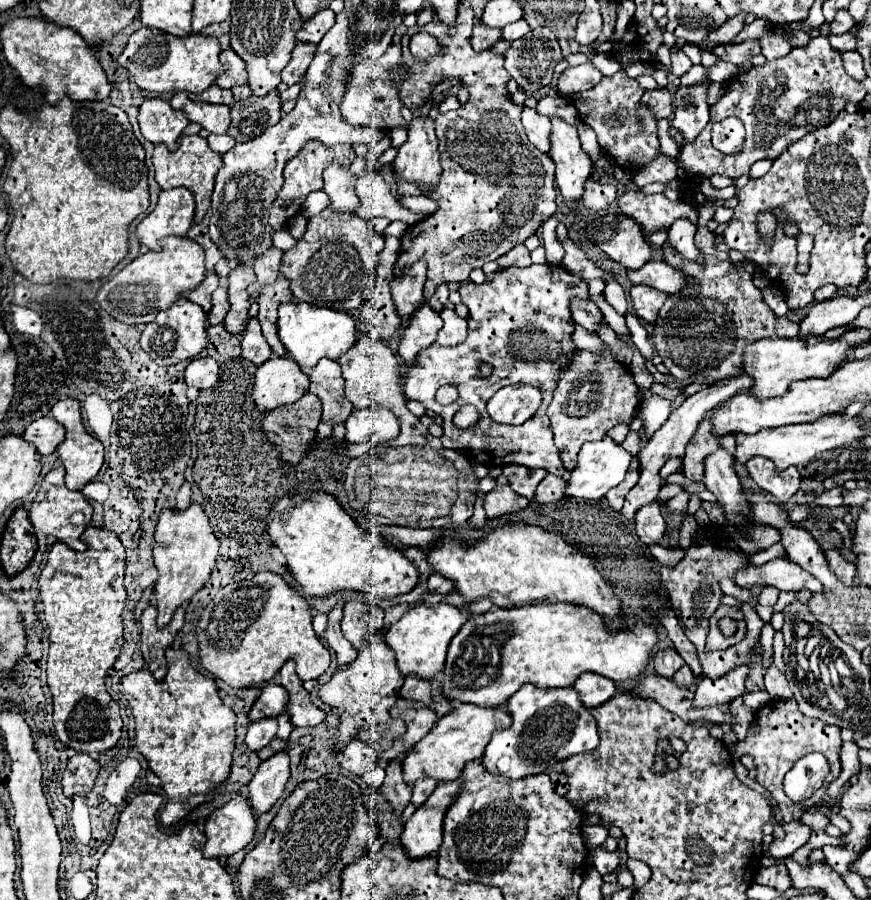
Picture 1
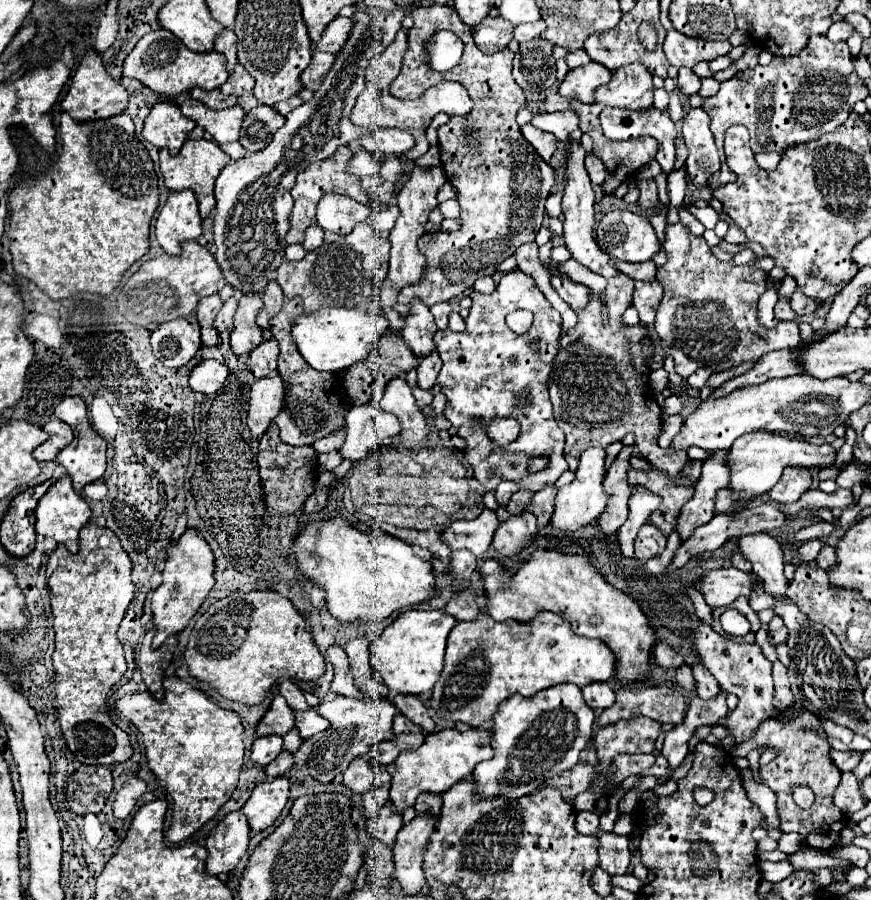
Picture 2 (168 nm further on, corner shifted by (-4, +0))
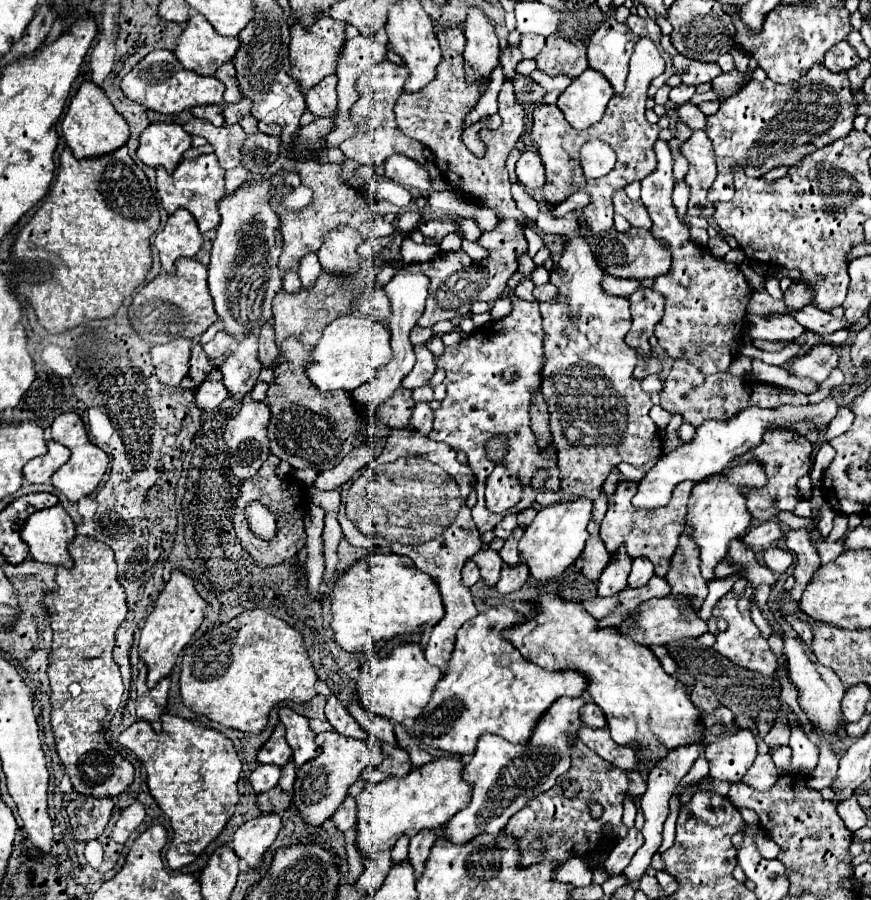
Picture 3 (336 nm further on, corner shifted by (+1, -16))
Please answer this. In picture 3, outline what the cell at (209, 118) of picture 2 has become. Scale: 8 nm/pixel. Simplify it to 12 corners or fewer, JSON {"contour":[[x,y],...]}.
{"contour":[[192,118],[184,130],[214,148],[224,170],[242,164],[240,124],[212,126]]}

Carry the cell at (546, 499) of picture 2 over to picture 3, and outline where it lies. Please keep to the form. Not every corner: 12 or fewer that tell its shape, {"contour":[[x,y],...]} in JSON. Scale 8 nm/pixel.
{"contour":[[516,528],[500,550],[504,566],[520,564],[518,540],[524,528]]}

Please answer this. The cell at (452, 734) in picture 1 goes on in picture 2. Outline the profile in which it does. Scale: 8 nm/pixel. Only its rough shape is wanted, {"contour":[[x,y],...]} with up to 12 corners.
{"contour":[[491,730],[433,732],[391,766],[403,812],[493,756]]}

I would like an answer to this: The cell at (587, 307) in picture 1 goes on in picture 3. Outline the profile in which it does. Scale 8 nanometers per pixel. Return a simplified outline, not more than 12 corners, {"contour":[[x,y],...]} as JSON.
{"contour":[[552,282],[534,288],[538,302],[556,300],[556,286]]}

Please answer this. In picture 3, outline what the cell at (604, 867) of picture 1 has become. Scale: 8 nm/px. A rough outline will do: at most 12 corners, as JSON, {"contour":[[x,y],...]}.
{"contour":[[632,828],[604,860],[610,876],[620,874],[644,844],[642,832]]}

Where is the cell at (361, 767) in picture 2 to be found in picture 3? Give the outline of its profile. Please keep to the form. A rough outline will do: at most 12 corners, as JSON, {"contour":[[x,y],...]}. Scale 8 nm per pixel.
{"contour":[[348,796],[332,816],[340,832],[356,824],[356,800]]}

